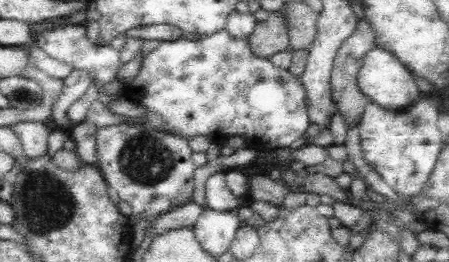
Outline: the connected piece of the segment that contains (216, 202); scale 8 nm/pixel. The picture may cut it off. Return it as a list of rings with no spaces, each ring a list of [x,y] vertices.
[[[224,171],[211,174],[207,178],[205,195],[207,208],[220,212],[237,210],[244,203],[243,197],[234,195],[228,188]]]

